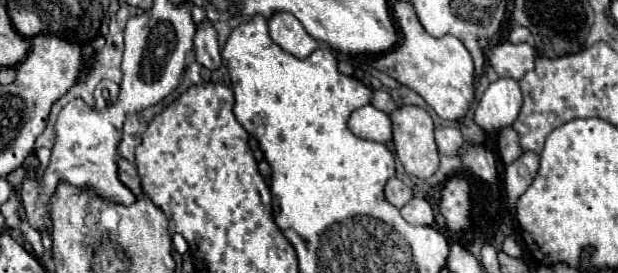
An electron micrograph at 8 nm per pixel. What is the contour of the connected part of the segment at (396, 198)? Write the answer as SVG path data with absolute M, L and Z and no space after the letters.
M391 178L391 182L387 182L387 186L385 186L385 196L393 206L403 208L413 198L413 190L409 186L405 186L401 180Z

